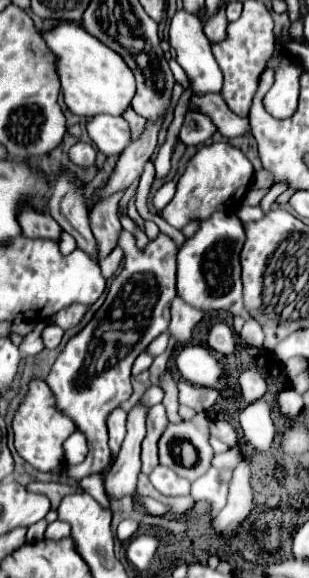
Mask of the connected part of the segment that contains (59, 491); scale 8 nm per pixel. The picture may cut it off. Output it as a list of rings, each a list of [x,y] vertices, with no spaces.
[[[30,482],[28,490],[48,496],[50,502],[52,502],[52,510],[58,510],[58,506],[60,506],[64,496],[76,494],[76,492],[84,492],[84,488],[78,486],[78,484],[70,486],[70,484],[58,484],[58,482]]]

